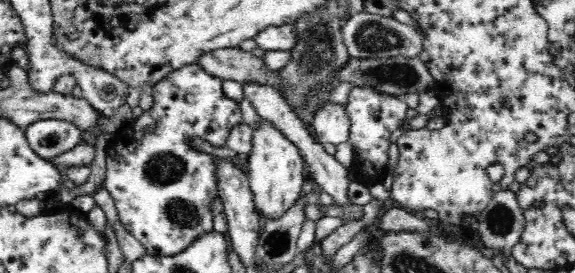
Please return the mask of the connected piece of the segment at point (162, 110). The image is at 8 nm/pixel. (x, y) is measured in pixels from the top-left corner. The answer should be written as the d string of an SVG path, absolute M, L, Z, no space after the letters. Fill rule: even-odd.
M199 62L172 71L151 90L152 106L129 126L112 134L104 154L105 188L114 199L120 220L140 240L146 252L168 256L184 250L193 238L214 228L211 202L219 196L226 159L196 150L192 142L202 140L212 146L226 146L231 132L244 124L244 113L239 101L224 93L223 81Z

